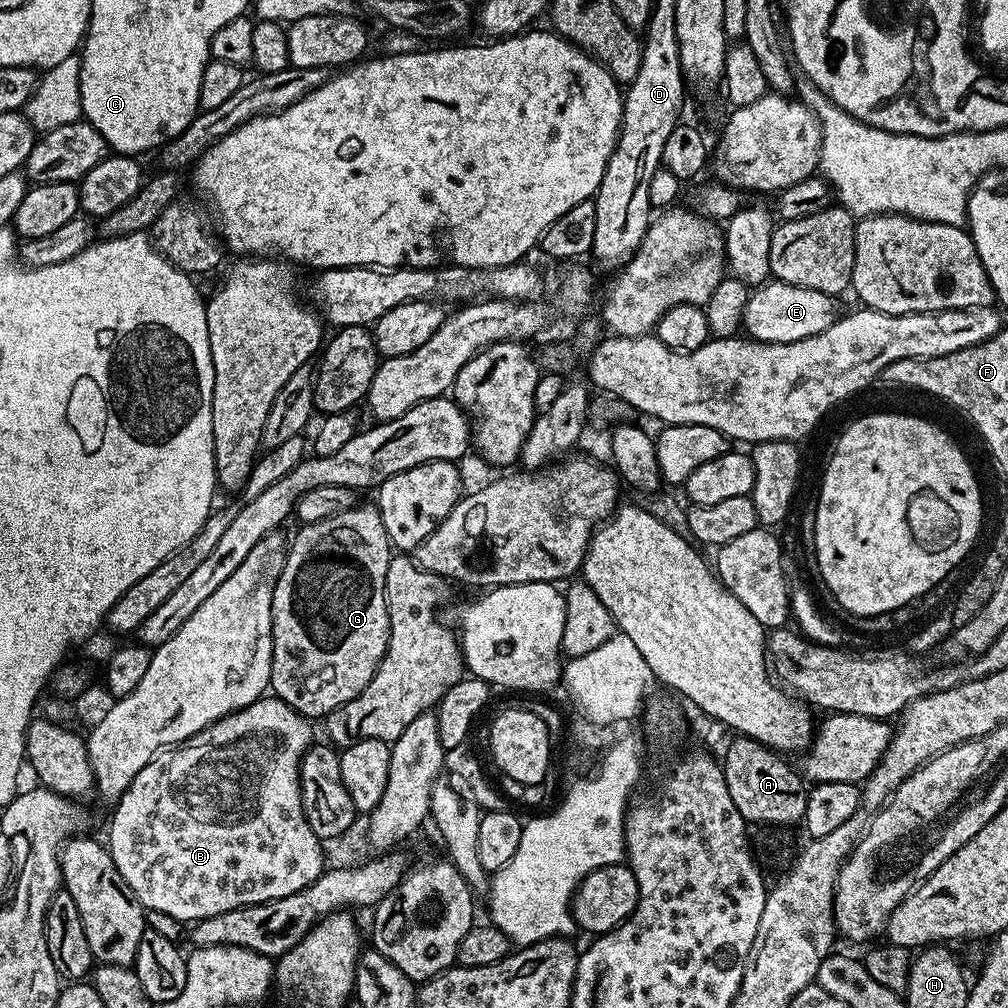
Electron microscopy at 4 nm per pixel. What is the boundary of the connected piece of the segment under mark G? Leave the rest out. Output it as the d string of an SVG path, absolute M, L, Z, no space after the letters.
M372 502L363 504L334 514L322 522L303 525L299 529L301 532L293 540L291 537L284 569L274 586L274 598L272 599L272 682L270 688L276 699L281 700L283 704L289 704L293 710L305 718L313 718L312 716L326 718L330 713L337 712L346 702L358 698L358 694L362 694L362 690L366 690L370 678L374 678L390 642L390 614L386 606L384 587L386 586L386 570L392 561L394 549L392 543L388 541L386 526L382 526L380 509Z

